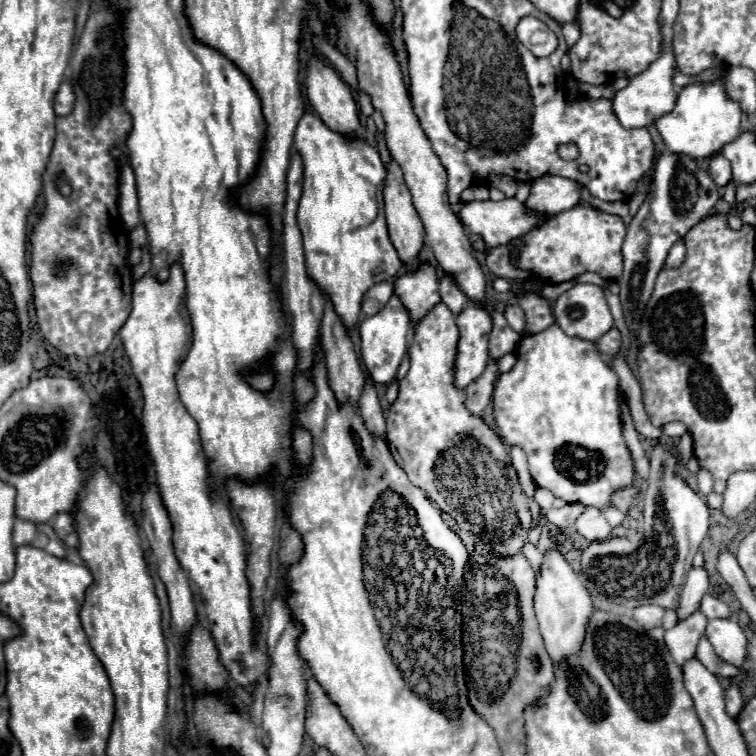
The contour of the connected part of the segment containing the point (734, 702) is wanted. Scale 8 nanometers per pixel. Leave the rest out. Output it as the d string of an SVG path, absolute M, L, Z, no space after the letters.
M732 683L728 689L726 689L726 713L730 717L736 717L744 707L744 701L742 701L742 695L740 695L740 689L736 683Z

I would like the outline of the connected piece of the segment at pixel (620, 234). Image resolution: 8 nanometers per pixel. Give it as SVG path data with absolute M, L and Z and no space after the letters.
M578 203L524 235L526 245L520 249L518 267L546 283L564 283L584 271L594 271L606 281L616 281L622 273L624 235L626 225L618 215L598 211L588 203Z

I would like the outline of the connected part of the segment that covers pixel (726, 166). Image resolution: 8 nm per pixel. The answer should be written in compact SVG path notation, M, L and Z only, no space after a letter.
M716 153L710 157L708 171L710 171L710 177L716 181L716 185L720 187L724 187L732 179L732 165L722 153Z

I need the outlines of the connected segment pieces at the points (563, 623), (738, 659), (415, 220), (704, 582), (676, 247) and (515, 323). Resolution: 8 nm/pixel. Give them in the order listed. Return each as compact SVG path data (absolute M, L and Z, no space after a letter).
M558 549L544 553L540 573L536 577L534 609L552 661L558 661L560 657L566 657L568 653L576 653L576 649L580 649L580 641L584 639L584 625L588 625L588 617L592 613L592 599L580 575L572 571L566 557Z
M732 619L708 621L706 637L710 639L716 655L722 661L726 661L728 665L736 665L736 667L744 665L748 639L736 621Z
M390 159L386 165L384 183L384 203L386 203L386 223L390 239L404 263L414 263L424 241L424 227L414 209L412 195L404 183L404 173L400 165Z
M690 569L688 579L680 593L680 607L678 607L678 621L690 617L694 611L700 609L700 601L708 589L708 573L706 569Z
M678 241L678 243L672 245L672 249L666 257L666 267L668 269L678 269L684 263L684 259L686 259L686 245L684 245L684 241Z
M510 305L506 307L506 313L504 313L508 325L514 329L514 331L522 331L524 329L524 311L520 309L520 305Z

